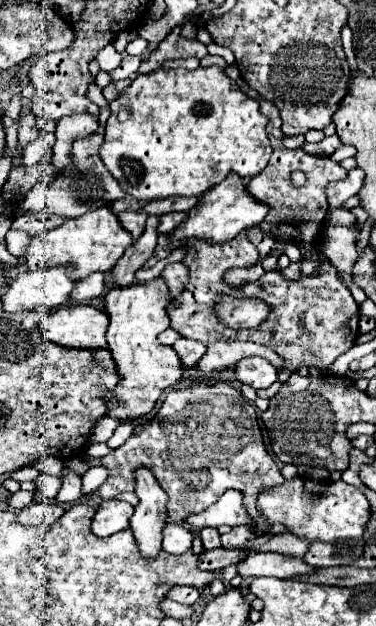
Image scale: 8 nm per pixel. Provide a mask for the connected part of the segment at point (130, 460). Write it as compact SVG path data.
M217 382L213 386L193 386L189 390L169 390L159 412L151 420L137 424L121 448L103 458L89 456L87 462L83 462L81 456L71 456L65 466L79 476L93 466L105 466L107 480L97 490L103 500L115 498L119 492L133 492L135 470L143 466L149 468L169 496L167 514L169 522L175 524L181 524L189 514L197 514L217 502L225 490L239 490L255 528L231 528L230 532L221 535L223 548L241 548L245 542L271 530L271 524L257 512L255 502L261 490L269 490L285 482L279 466L265 450L255 406L251 406L241 392L225 382Z

